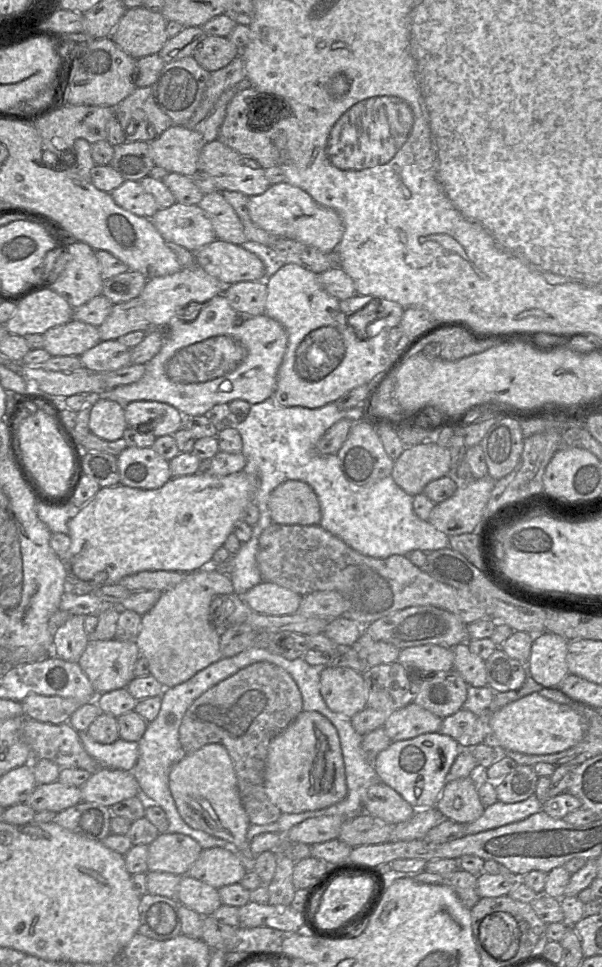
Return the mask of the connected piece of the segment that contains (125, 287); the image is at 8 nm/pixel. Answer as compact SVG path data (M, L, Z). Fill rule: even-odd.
M128 270L105 280L101 295L106 296L113 304L137 299L147 281L140 272Z

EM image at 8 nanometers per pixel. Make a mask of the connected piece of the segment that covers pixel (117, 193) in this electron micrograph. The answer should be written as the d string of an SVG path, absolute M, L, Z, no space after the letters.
M124 181L111 193L116 204L138 215L152 219L160 209L154 196L146 192L139 181Z

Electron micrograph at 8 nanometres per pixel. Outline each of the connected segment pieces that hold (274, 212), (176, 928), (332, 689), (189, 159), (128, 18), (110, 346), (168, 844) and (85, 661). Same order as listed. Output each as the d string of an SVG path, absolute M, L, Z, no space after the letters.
M289 183L271 185L263 194L250 196L248 211L251 220L277 238L295 240L318 250L336 252L344 234L338 213L317 203L306 191Z
M142 896L137 936L152 942L168 942L180 937L179 905L175 899Z
M339 668L320 673L321 696L336 716L352 721L368 709L363 674Z
M173 125L149 142L149 152L155 166L169 173L193 176L198 172L198 158L205 144L199 132Z
M146 7L127 9L110 37L134 59L158 54L168 41L167 20L160 11Z
M119 340L100 341L84 352L80 359L83 366L92 371L115 371L132 365L132 348Z
M160 833L148 846L149 872L185 876L202 850L183 834Z
M89 640L77 663L99 695L126 688L135 677L134 667L138 655L135 641Z

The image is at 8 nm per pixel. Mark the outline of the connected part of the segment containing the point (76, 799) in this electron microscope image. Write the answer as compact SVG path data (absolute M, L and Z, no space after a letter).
M59 781L38 784L25 800L34 811L49 810L55 813L83 801L80 787L67 786Z

